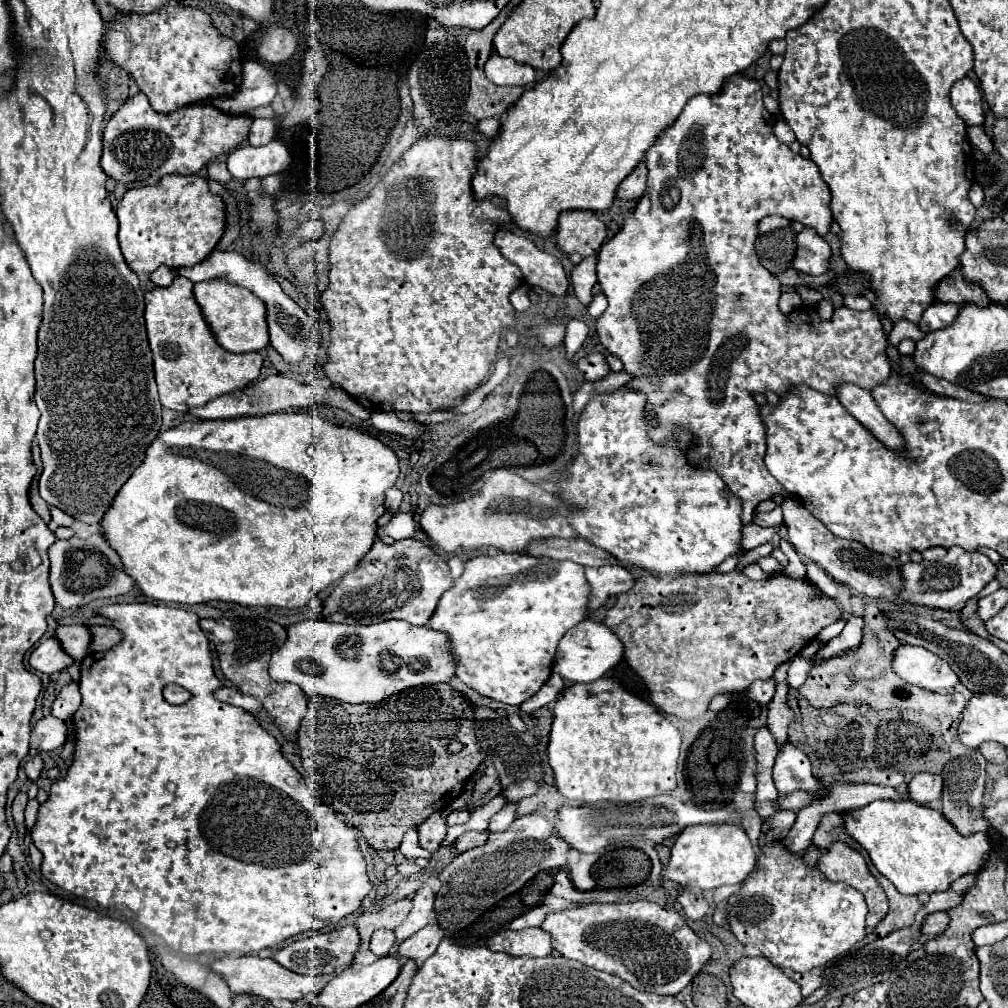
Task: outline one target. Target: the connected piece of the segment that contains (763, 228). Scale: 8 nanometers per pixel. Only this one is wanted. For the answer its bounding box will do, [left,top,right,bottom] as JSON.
[760,216,790,232]

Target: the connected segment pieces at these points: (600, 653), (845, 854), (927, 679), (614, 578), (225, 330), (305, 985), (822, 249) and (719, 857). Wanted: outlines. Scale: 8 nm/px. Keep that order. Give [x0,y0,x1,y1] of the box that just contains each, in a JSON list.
[[554,620,624,682],[816,842,888,928],[892,646,960,692],[586,566,634,610],[194,278,270,352],[212,956,314,1000],[792,228,830,276],[660,824,756,890]]

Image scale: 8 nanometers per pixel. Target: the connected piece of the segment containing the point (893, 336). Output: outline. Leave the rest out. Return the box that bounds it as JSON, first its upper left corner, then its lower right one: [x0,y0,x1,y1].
[888,320,924,348]

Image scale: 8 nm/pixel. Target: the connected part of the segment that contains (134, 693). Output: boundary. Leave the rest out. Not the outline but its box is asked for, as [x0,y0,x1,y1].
[32,602,372,954]

